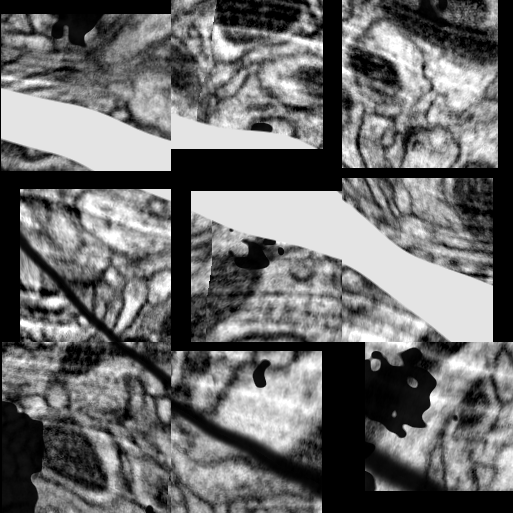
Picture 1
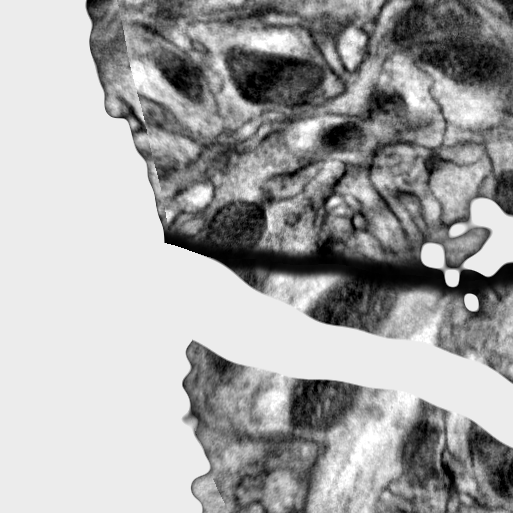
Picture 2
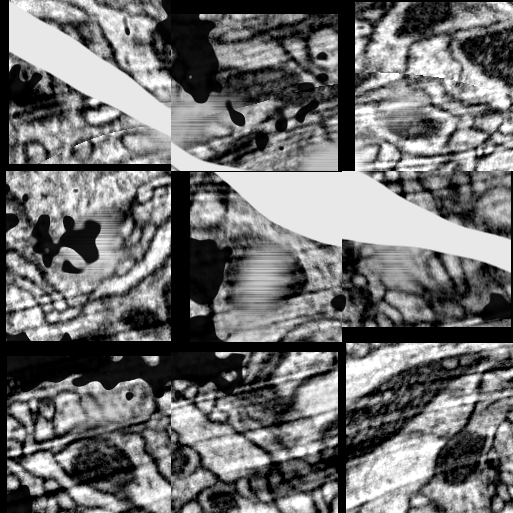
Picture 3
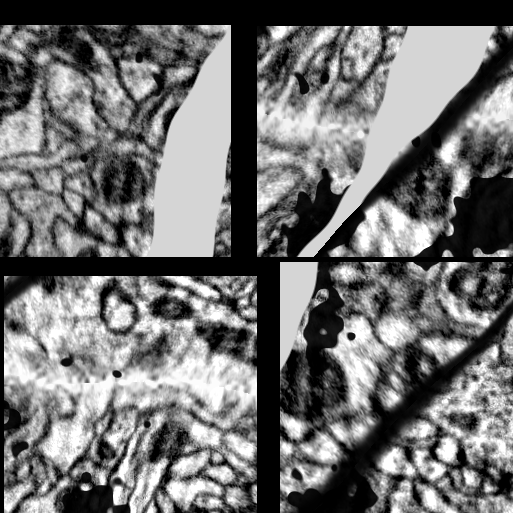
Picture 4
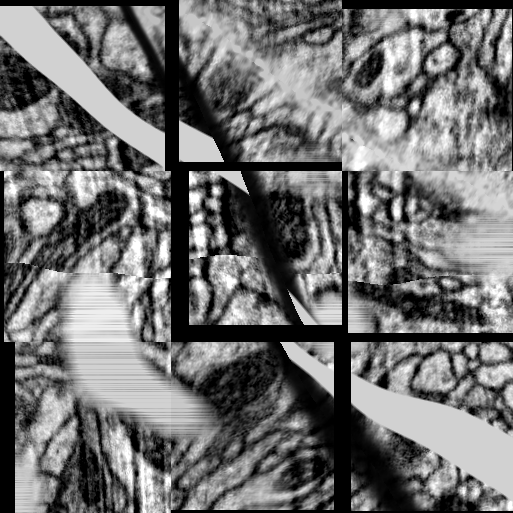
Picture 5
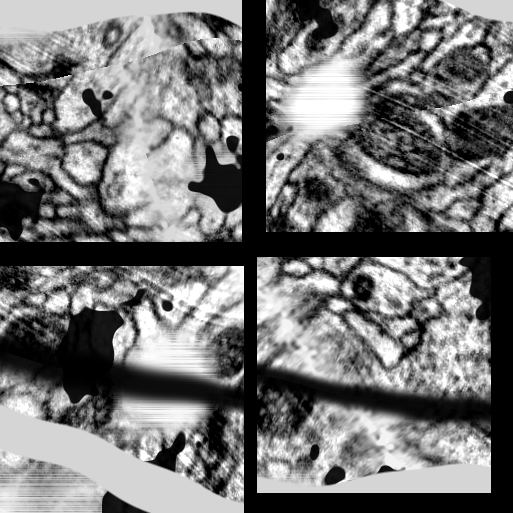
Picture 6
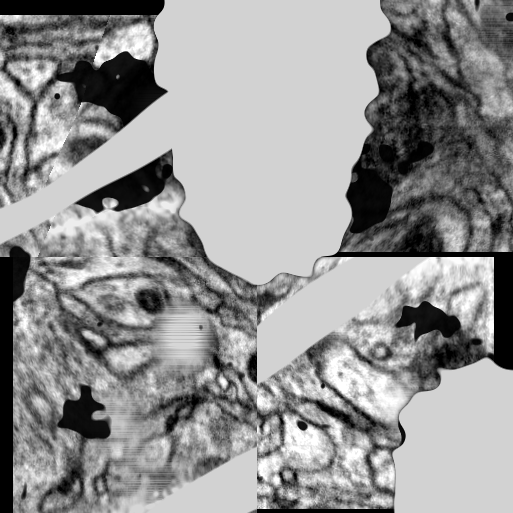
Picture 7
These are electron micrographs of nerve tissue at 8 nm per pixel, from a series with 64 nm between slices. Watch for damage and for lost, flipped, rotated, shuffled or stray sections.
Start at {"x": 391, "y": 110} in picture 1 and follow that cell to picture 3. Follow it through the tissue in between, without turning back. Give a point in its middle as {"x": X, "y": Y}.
{"x": 492, "y": 122}

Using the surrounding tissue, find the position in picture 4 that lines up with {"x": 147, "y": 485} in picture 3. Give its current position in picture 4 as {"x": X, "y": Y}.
{"x": 133, "y": 464}

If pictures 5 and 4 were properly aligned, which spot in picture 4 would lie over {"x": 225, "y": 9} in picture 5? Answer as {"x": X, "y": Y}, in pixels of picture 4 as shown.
{"x": 150, "y": 44}

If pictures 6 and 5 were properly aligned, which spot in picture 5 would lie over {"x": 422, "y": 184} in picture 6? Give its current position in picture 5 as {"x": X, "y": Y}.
{"x": 168, "y": 476}

